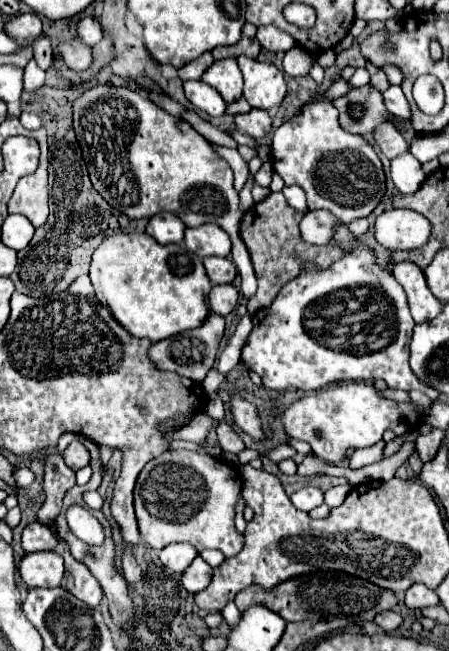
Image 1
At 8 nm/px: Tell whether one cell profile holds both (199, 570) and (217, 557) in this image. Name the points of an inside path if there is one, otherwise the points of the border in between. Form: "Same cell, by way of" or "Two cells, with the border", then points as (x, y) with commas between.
Two cells, with the border (200, 554), (204, 561), (206, 561), (213, 569)

